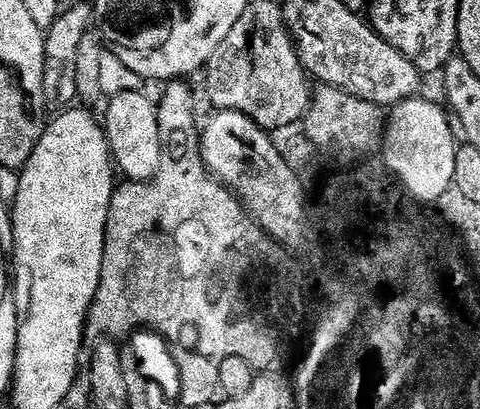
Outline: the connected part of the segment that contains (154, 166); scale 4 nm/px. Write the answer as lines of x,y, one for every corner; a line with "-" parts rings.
126,92
110,97
107,103
107,120
105,119
105,131
107,133
107,145
111,147
112,161
120,173
123,172
128,181
152,180
161,166
161,134
159,133
159,113
154,99
150,100
143,92

